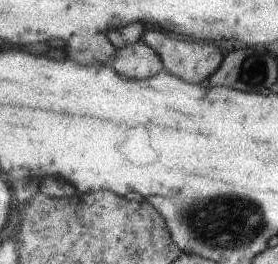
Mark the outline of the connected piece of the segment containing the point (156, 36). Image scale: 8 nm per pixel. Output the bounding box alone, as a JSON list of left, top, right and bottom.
[142,29,224,84]

